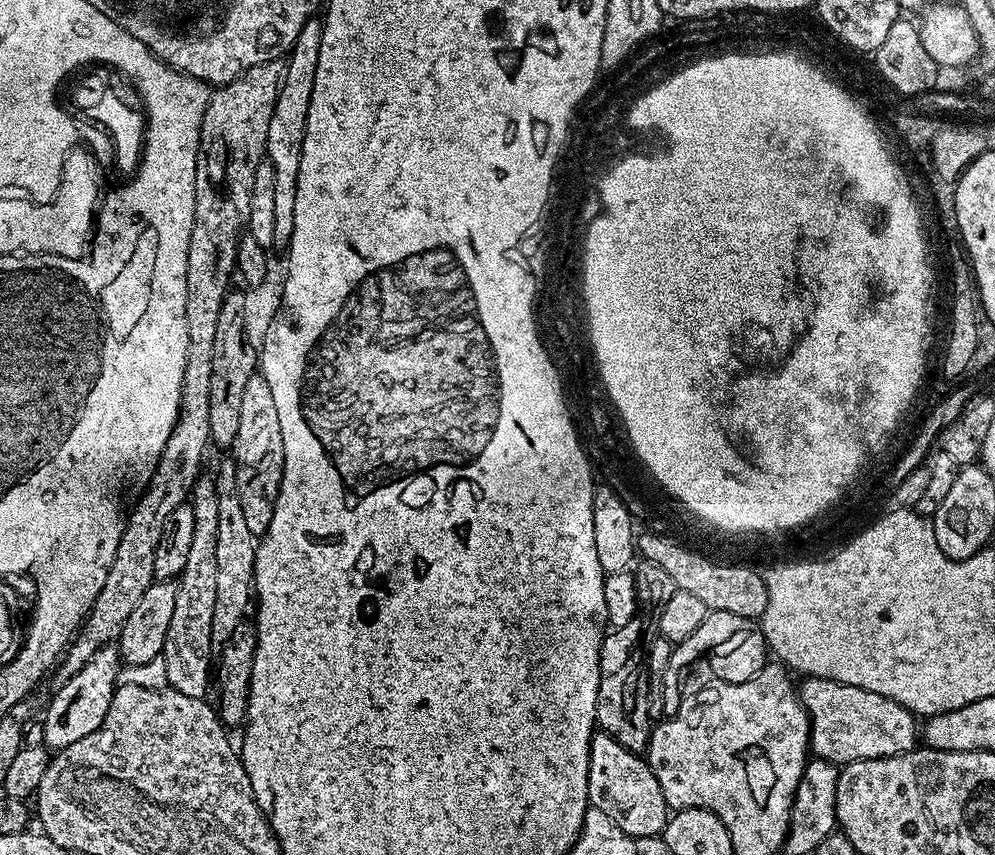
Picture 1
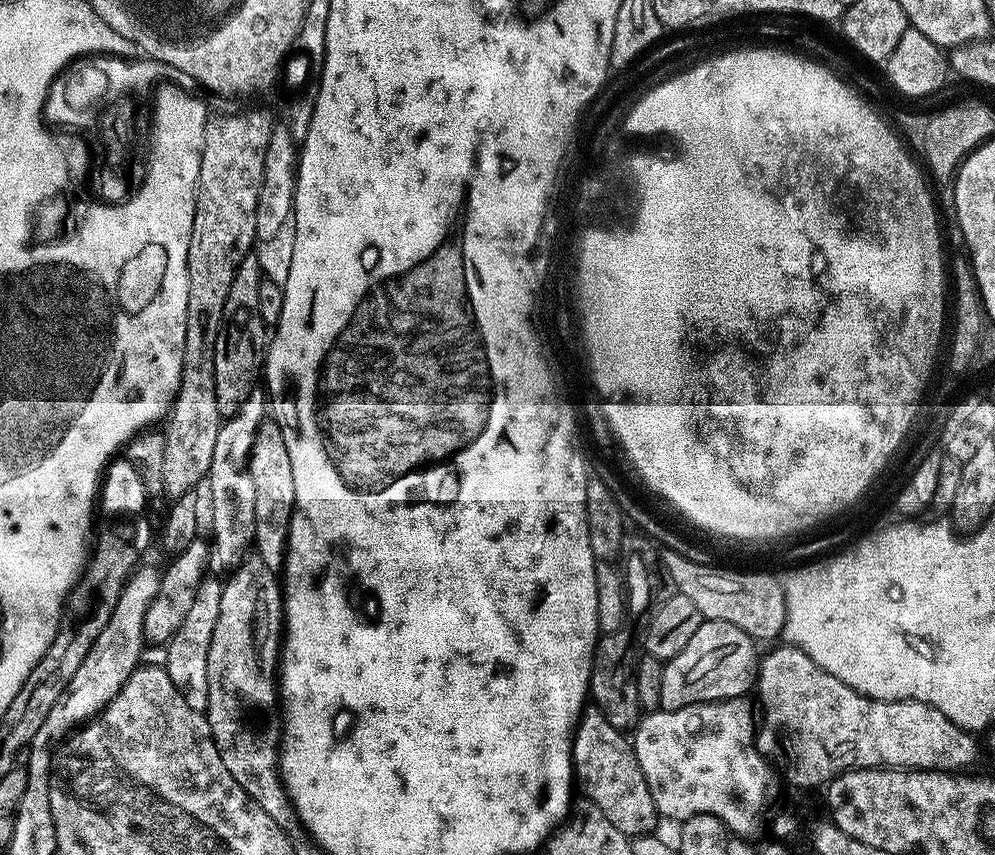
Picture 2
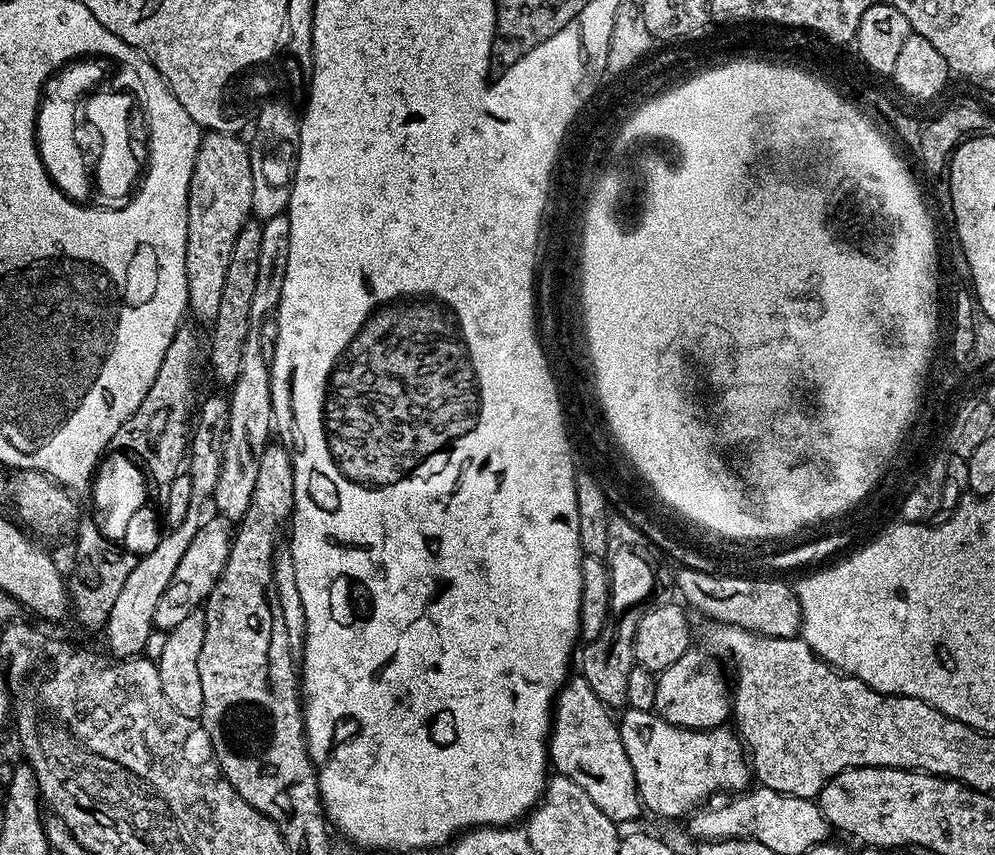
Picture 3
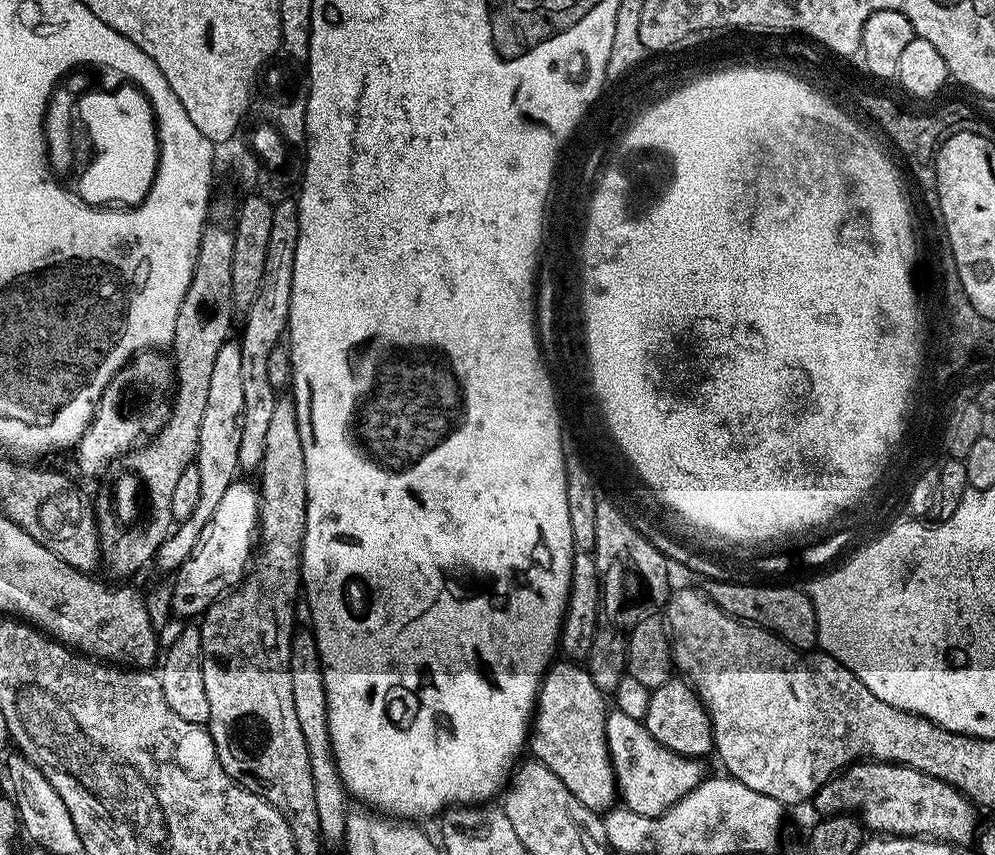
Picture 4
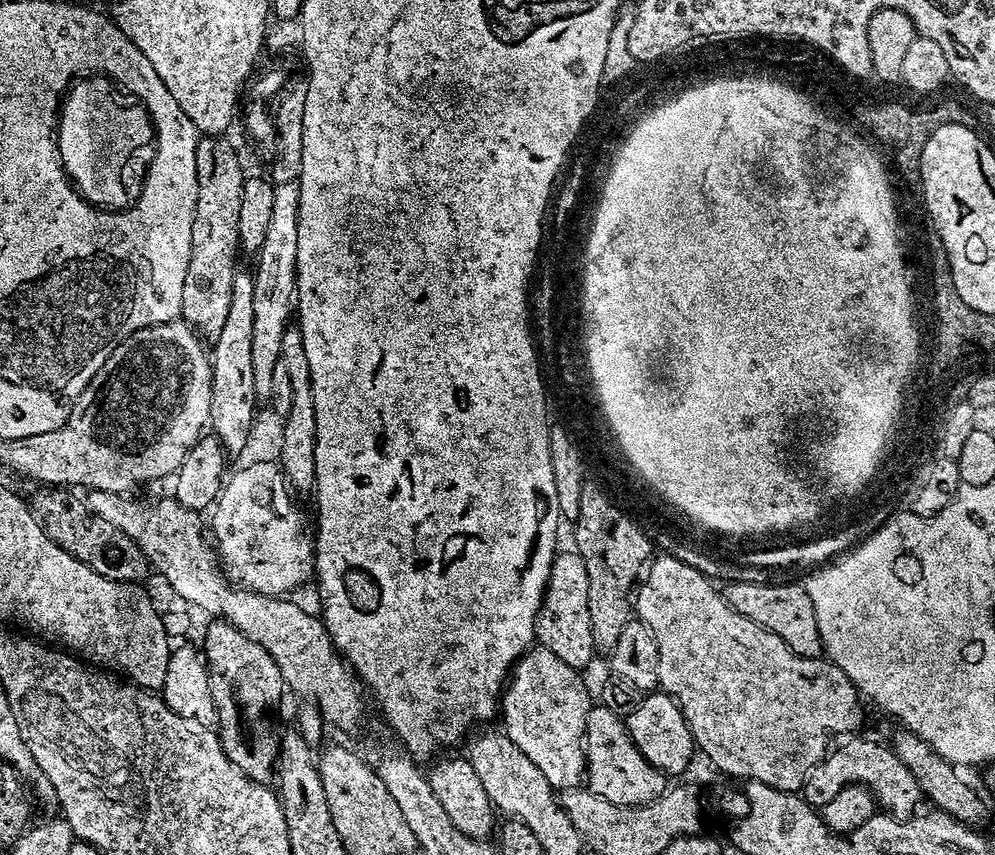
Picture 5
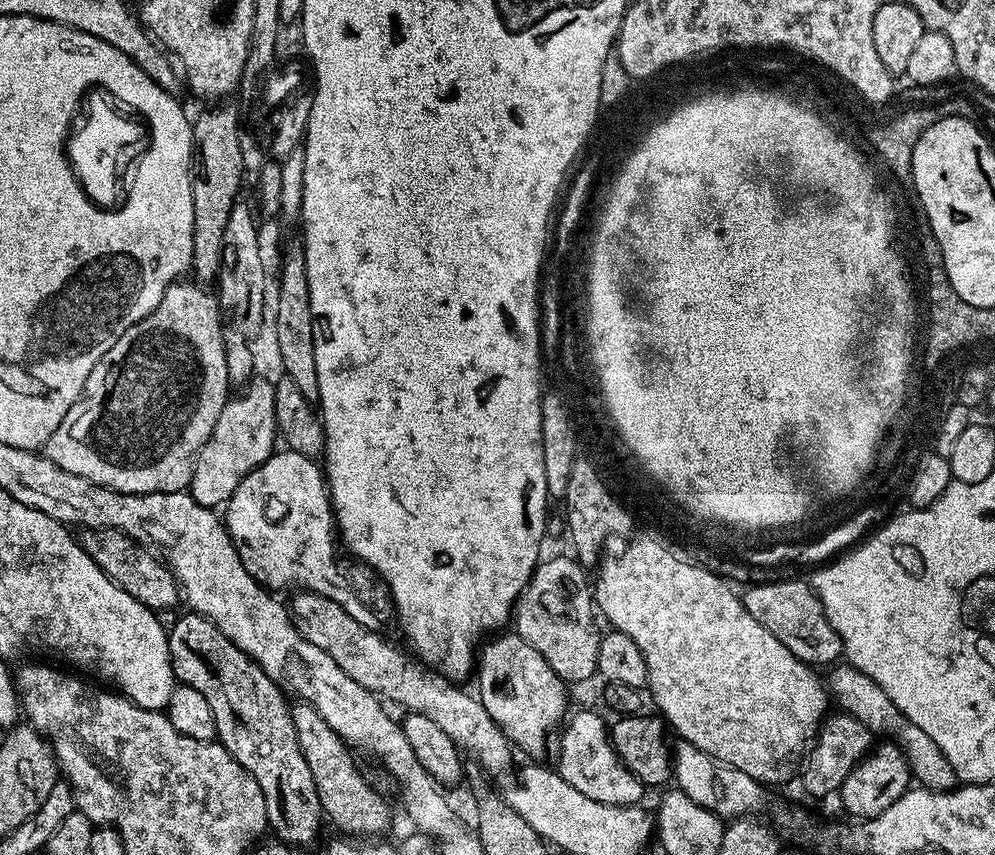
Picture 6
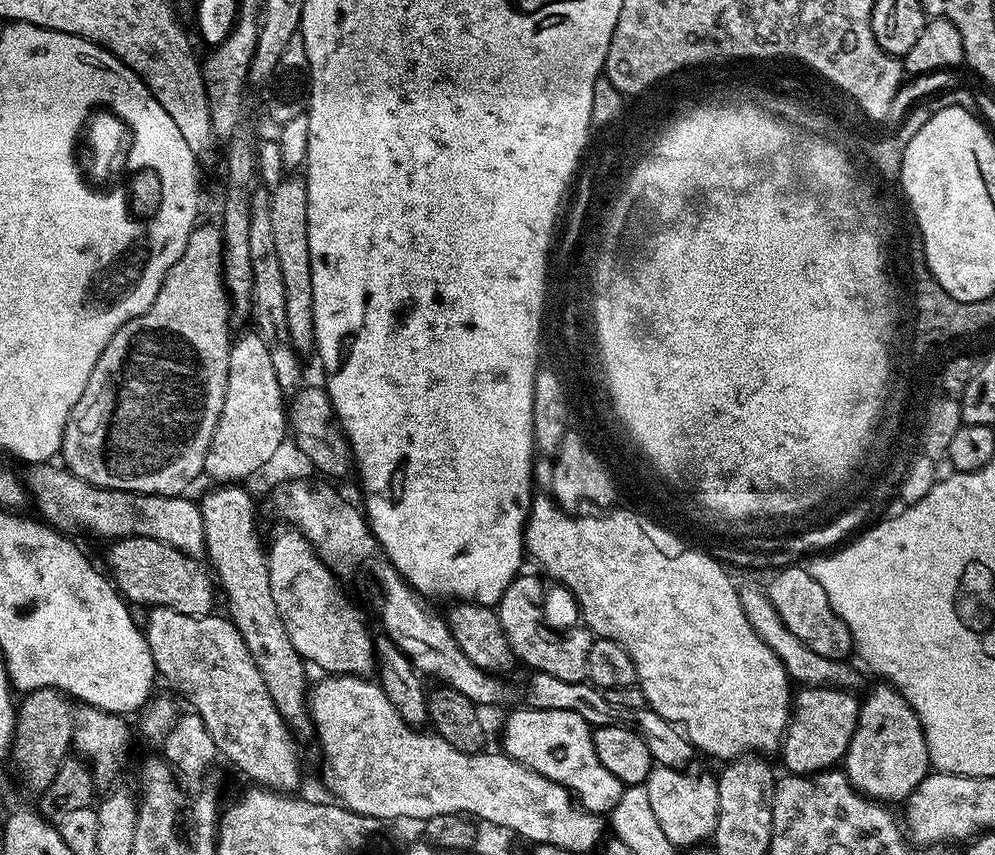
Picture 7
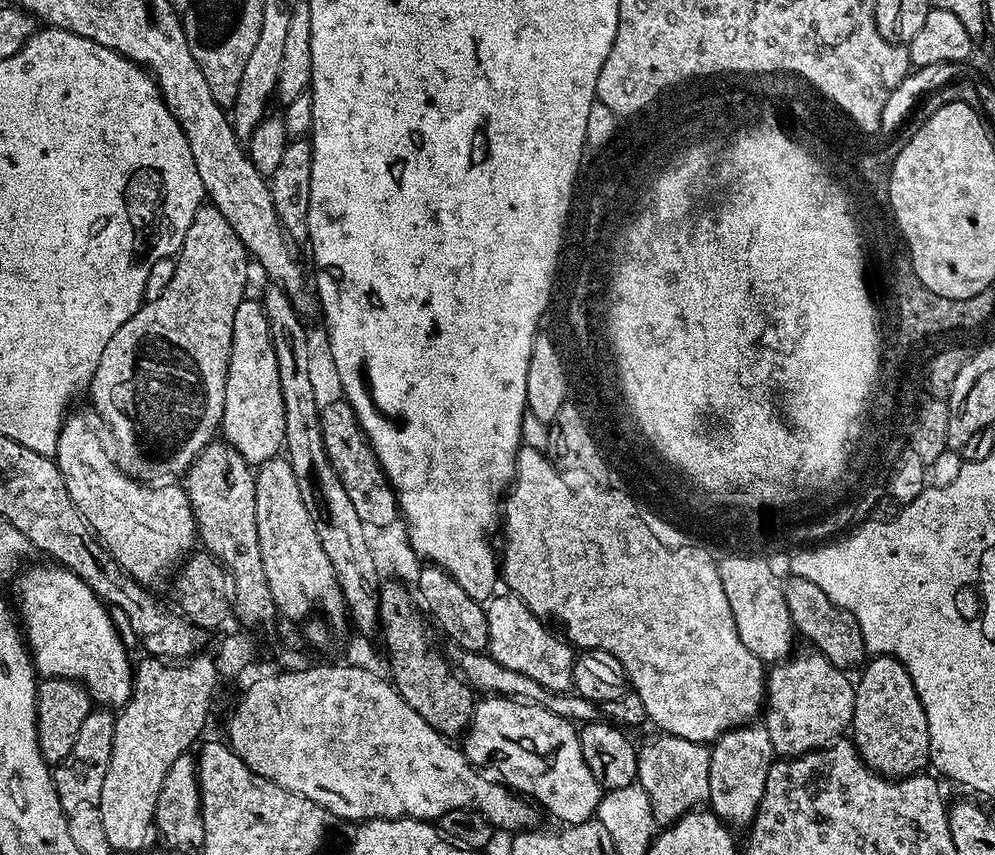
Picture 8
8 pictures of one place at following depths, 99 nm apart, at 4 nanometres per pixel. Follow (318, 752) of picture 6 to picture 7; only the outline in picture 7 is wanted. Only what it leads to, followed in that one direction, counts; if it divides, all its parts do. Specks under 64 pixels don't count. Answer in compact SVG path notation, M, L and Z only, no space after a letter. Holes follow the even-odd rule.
M224 482L219 486L212 486L212 489L205 494L204 497L199 497L198 503L200 505L200 513L202 514L202 526L204 527L204 546L206 551L207 561L210 563L211 571L214 573L215 579L218 581L219 587L222 589L222 596L228 599L228 609L226 609L227 615L230 617L232 624L236 628L238 634L242 636L242 640L245 643L247 650L250 652L250 656L253 659L254 664L258 670L261 671L262 678L265 679L266 689L270 692L274 706L277 707L279 714L288 724L288 729L292 733L293 737L297 741L302 740L311 741L314 736L314 729L312 727L312 714L308 711L308 697L310 695L310 679L304 673L306 669L306 661L303 656L298 654L298 650L294 650L294 642L290 642L290 634L286 634L286 626L282 626L282 618L278 618L278 606L274 606L274 594L270 594L270 574L268 573L268 553L265 545L260 545L260 532L256 529L256 504L252 501L250 493L236 482Z

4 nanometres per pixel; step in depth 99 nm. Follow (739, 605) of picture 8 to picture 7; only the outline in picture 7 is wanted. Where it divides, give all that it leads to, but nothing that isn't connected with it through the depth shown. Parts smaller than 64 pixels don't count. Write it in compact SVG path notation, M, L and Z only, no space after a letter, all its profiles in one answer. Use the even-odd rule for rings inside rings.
M741 587L739 593L742 610L746 614L754 634L758 634L758 638L762 638L762 642L766 642L766 646L770 646L770 650L774 650L774 654L780 659L786 671L788 671L789 677L797 685L810 688L856 690L856 687L860 684L861 669L859 667L856 669L854 665L848 664L852 662L849 662L847 659L831 660L830 658L822 658L822 654L814 654L814 650L810 650L810 646L806 646L806 642L794 638L794 634L790 634L790 630L786 630L786 622L782 622L782 618L778 618L778 610L774 610L768 593L763 587Z

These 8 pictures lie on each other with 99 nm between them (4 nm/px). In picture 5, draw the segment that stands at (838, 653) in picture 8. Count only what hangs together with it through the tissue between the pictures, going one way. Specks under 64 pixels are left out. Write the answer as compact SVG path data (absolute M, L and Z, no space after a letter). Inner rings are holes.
M755 579L725 583L722 588L724 600L738 614L750 618L758 626L778 634L794 654L814 658L825 655L822 634L819 633L818 617L814 614L814 602L806 594L803 583L796 584L756 584Z

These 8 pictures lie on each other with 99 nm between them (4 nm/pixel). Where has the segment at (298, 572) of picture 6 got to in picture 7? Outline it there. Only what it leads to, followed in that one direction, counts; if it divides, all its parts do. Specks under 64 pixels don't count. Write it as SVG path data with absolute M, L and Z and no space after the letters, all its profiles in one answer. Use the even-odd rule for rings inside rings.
M292 480L284 484L272 500L276 508L290 520L300 533L312 543L320 561L335 574L337 578L352 576L364 563L364 559L371 552L377 551L378 545L375 536L361 509L347 504L332 488L311 488L304 480Z

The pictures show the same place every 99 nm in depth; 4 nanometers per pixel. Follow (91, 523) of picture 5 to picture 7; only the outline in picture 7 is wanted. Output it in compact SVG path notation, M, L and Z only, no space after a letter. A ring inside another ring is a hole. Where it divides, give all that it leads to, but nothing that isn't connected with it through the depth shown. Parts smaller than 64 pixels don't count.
M149 536L116 538L109 544L112 545L108 548L107 571L116 591L125 601L133 605L178 610L178 614L213 615L218 588L207 563Z

